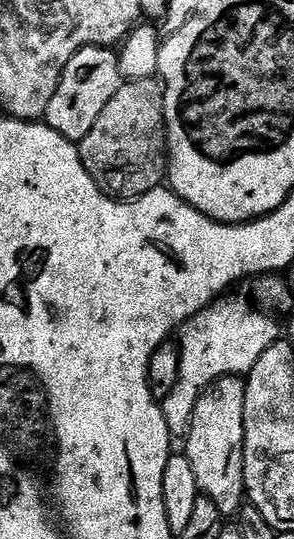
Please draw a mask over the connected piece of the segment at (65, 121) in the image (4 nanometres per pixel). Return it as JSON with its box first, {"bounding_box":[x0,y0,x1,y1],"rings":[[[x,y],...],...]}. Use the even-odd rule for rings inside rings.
{"bounding_box":[44,46,123,142],"rings":[[[109,46],[84,48],[67,62],[63,74],[59,78],[59,90],[55,90],[55,98],[51,98],[51,106],[47,106],[44,123],[51,130],[63,134],[63,138],[79,142],[91,134],[91,126],[99,122],[99,114],[115,98],[123,83],[121,62],[118,53]]]}

